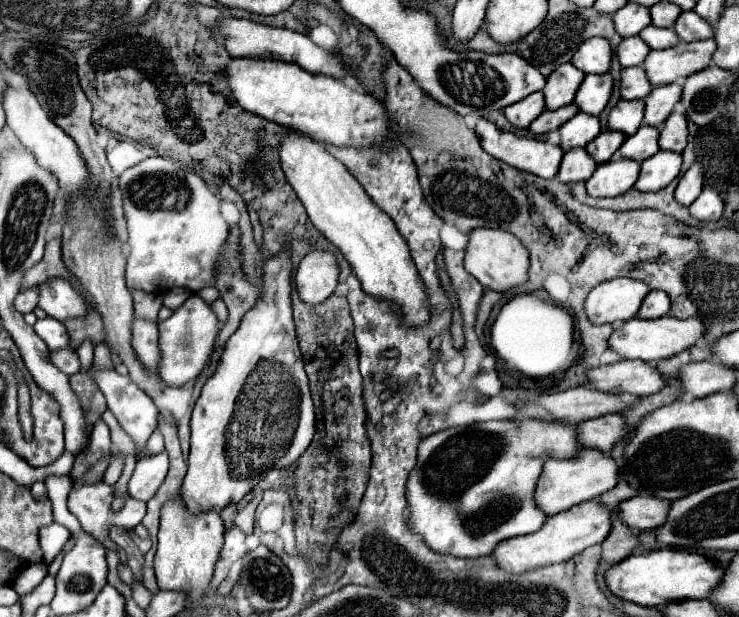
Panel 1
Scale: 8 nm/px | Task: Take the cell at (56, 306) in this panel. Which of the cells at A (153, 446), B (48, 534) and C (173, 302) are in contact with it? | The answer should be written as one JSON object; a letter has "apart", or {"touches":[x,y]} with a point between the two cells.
{"A":"apart","B":"apart","C":"apart"}

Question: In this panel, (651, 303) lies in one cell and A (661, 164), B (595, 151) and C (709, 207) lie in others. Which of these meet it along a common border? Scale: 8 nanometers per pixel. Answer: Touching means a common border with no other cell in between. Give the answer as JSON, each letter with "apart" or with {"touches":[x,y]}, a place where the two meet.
{"A":"apart","B":"apart","C":"apart"}

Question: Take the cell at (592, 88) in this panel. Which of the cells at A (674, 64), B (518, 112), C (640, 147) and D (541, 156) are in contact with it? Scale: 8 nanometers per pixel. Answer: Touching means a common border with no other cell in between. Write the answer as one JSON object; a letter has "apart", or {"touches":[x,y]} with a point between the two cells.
{"A":"apart","B":"apart","C":"apart","D":"apart"}

